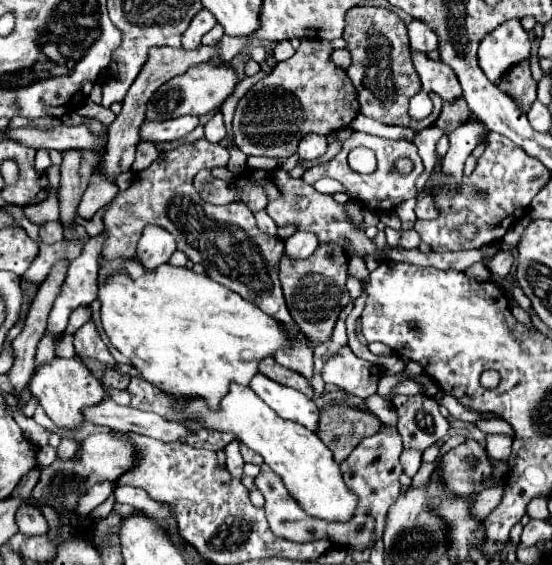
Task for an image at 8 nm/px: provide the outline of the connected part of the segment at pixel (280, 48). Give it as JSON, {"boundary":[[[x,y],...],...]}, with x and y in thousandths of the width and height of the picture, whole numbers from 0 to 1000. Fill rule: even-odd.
{"boundary":[[[516,71],[516,74],[505,74],[502,81],[498,81],[498,106],[505,110],[505,106],[520,106],[520,103],[527,103],[534,96],[534,88],[531,88],[531,81]]]}

